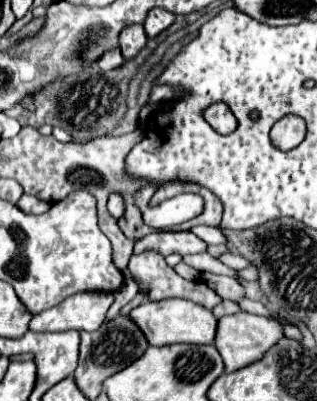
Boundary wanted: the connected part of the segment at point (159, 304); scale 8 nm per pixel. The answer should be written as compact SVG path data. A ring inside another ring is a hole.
M164 299L164 301L146 301L130 311L132 321L148 335L148 341L156 347L174 345L174 343L194 343L194 345L212 345L216 339L218 319L214 313L188 299Z

